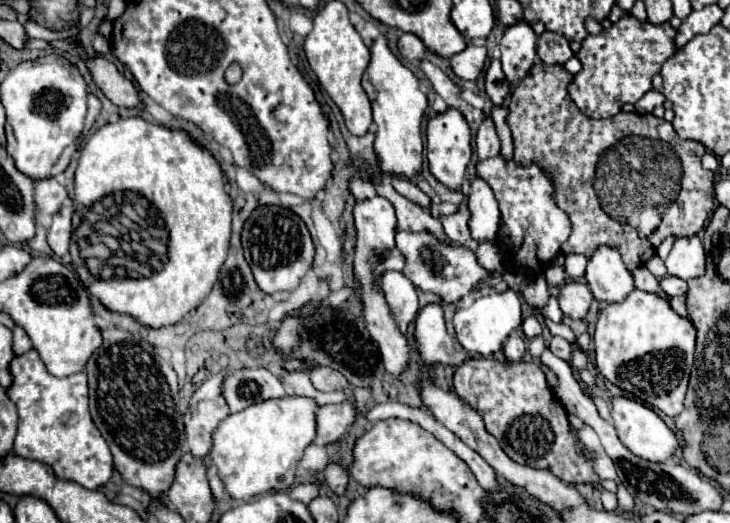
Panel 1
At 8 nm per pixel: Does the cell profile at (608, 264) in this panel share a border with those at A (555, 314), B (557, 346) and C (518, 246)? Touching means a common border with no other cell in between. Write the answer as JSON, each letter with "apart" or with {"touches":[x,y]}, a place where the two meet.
{"A":"apart","B":"apart","C":"apart"}

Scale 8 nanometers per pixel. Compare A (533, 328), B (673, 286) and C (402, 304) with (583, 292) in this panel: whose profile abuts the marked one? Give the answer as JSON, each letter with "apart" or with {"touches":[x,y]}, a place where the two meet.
{"A":"apart","B":"apart","C":"apart"}

